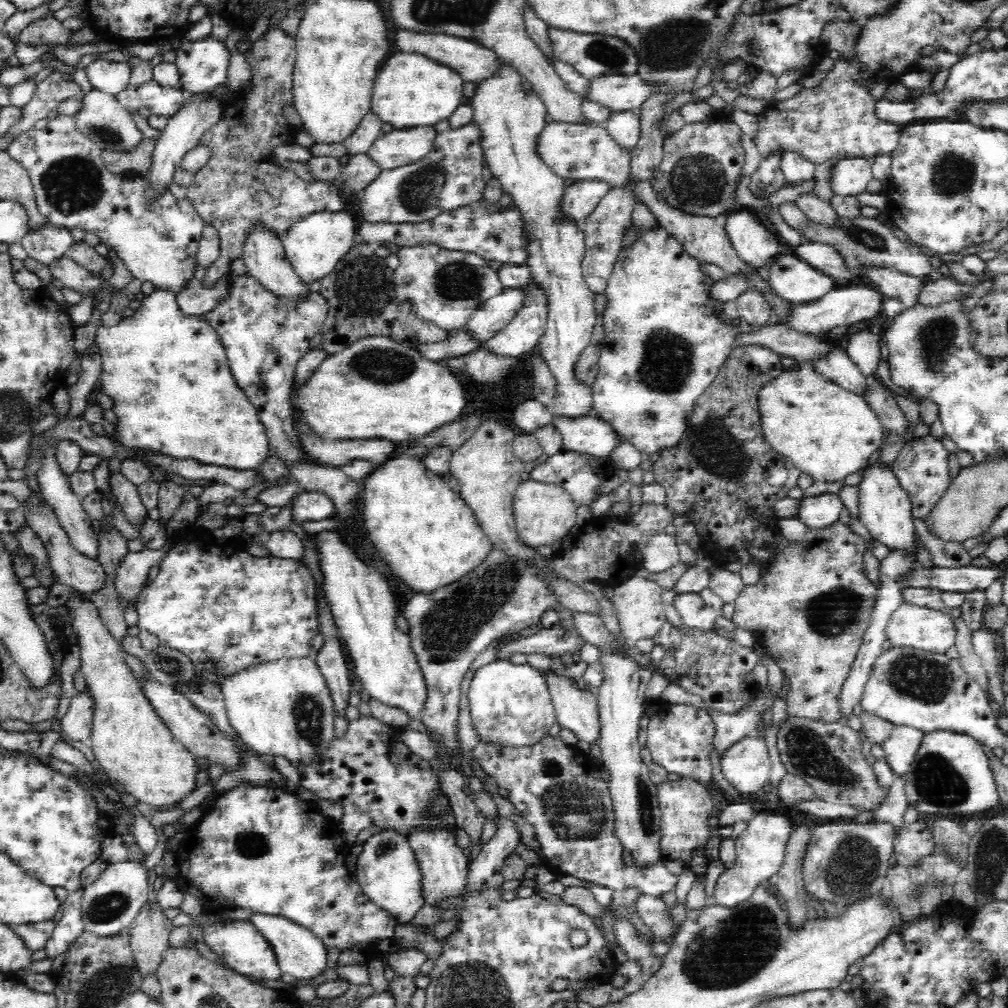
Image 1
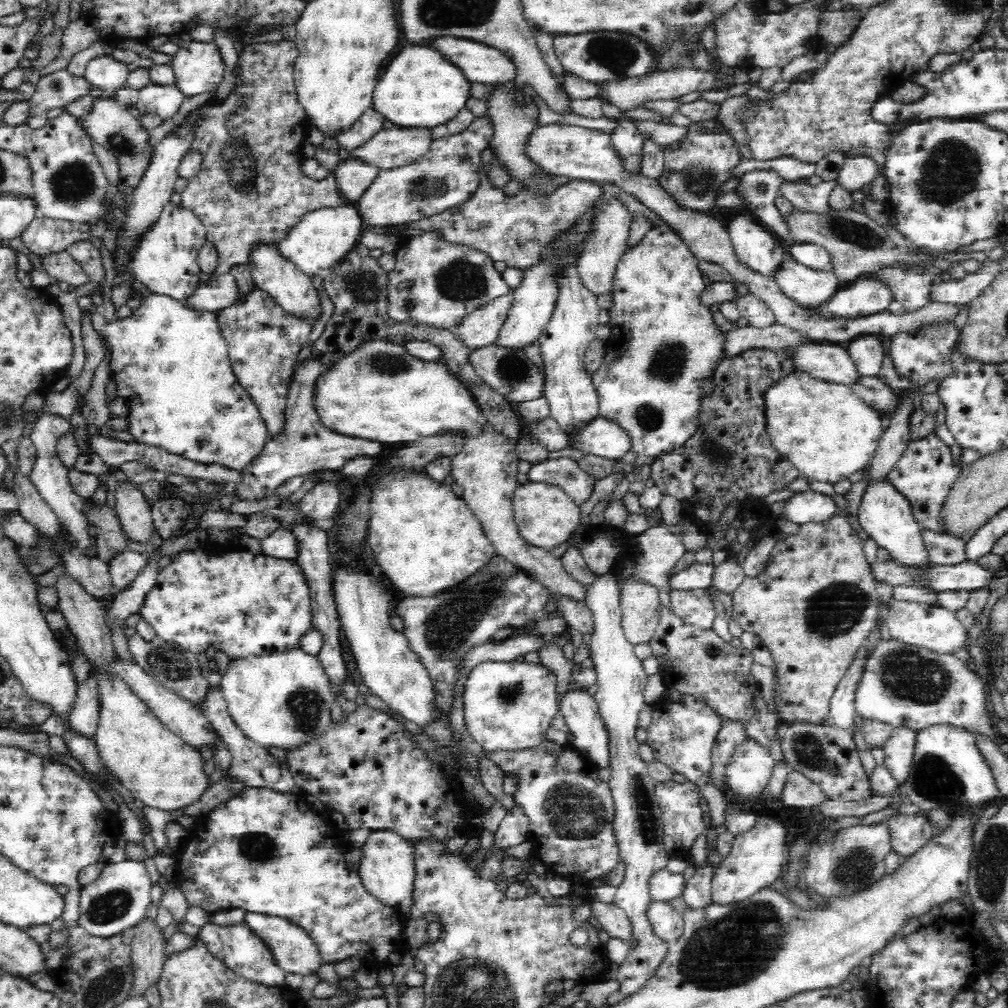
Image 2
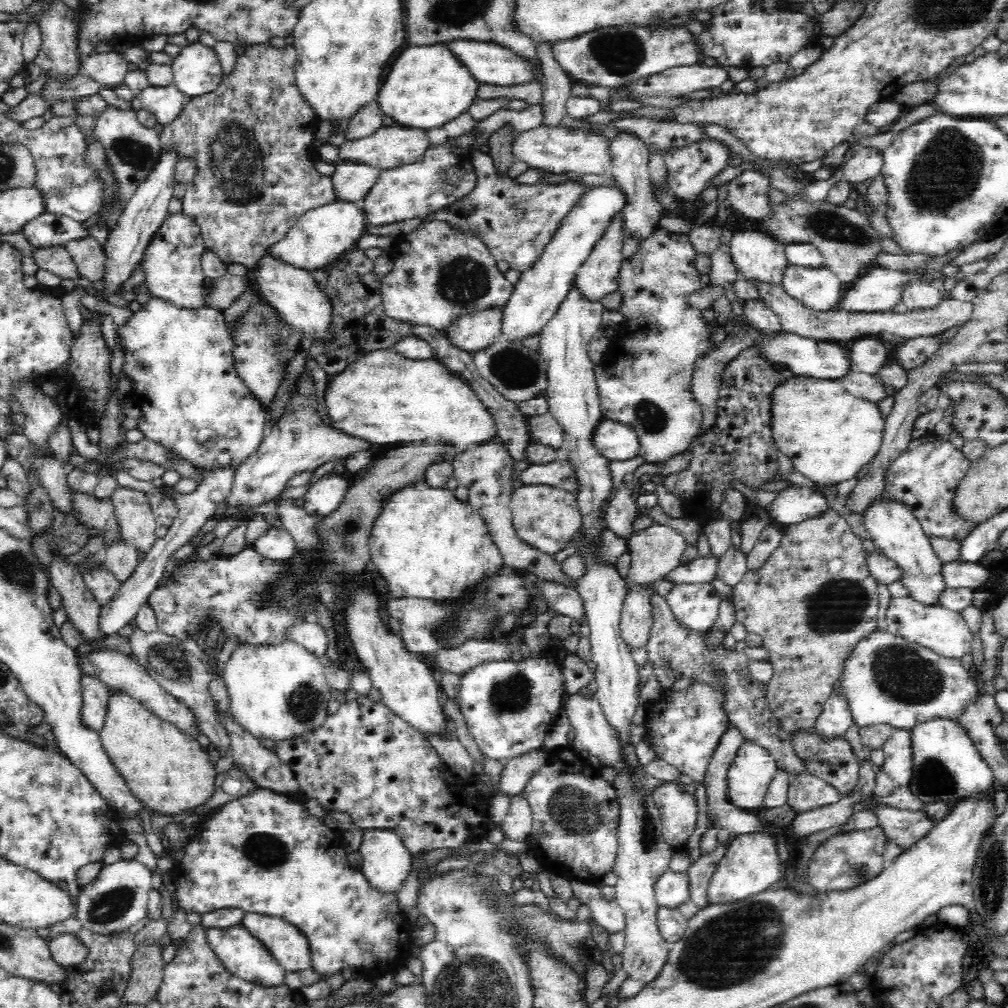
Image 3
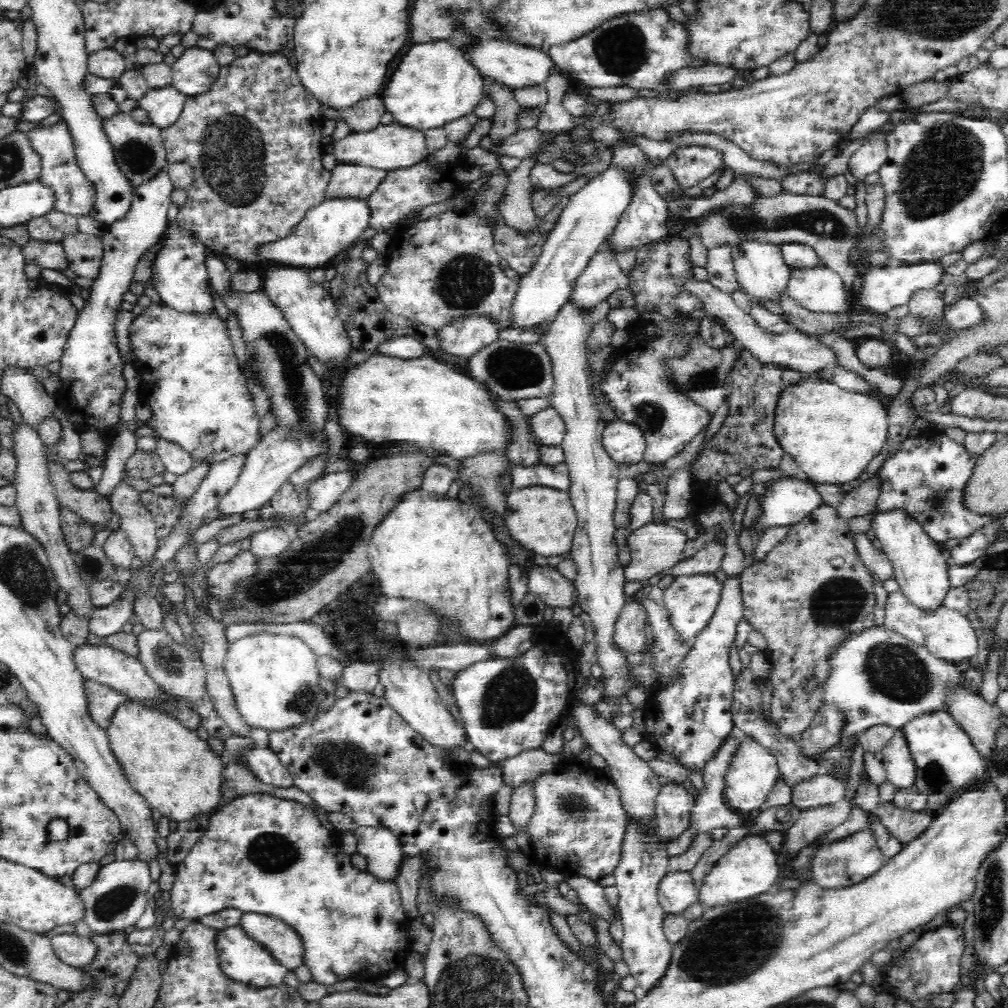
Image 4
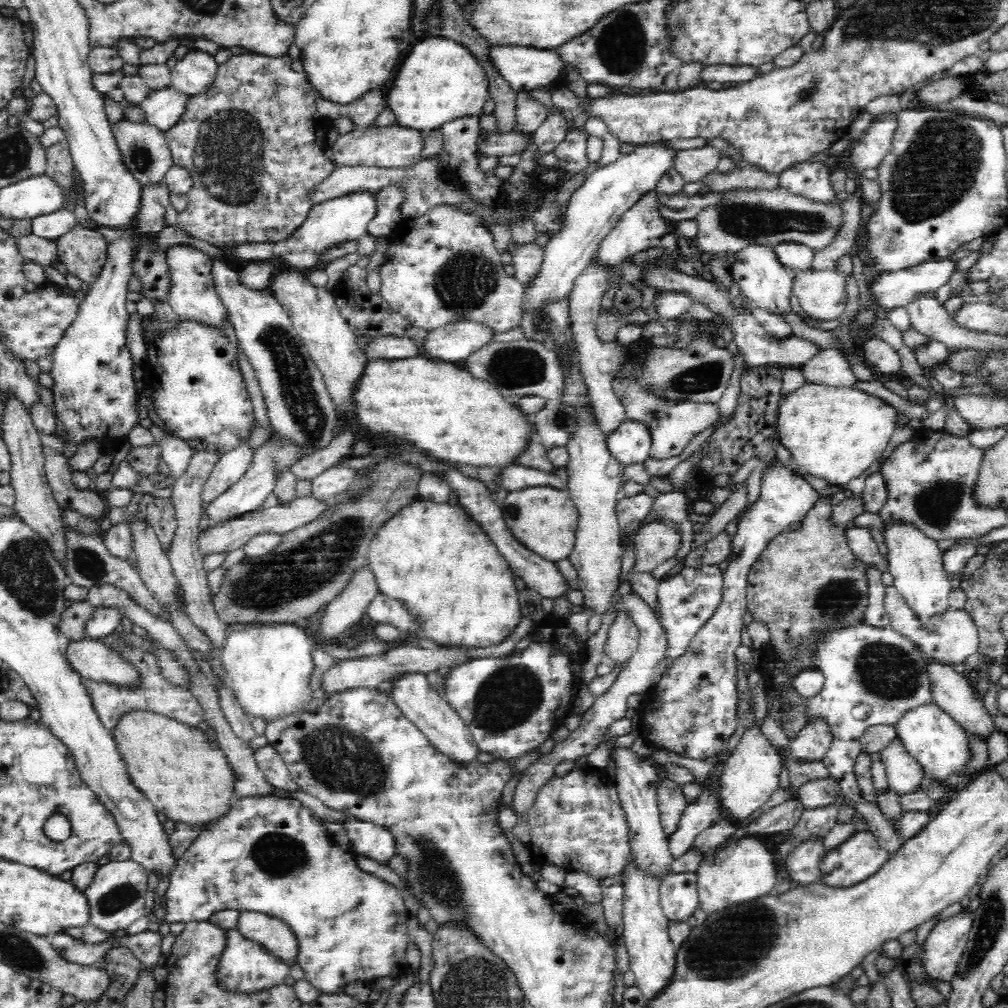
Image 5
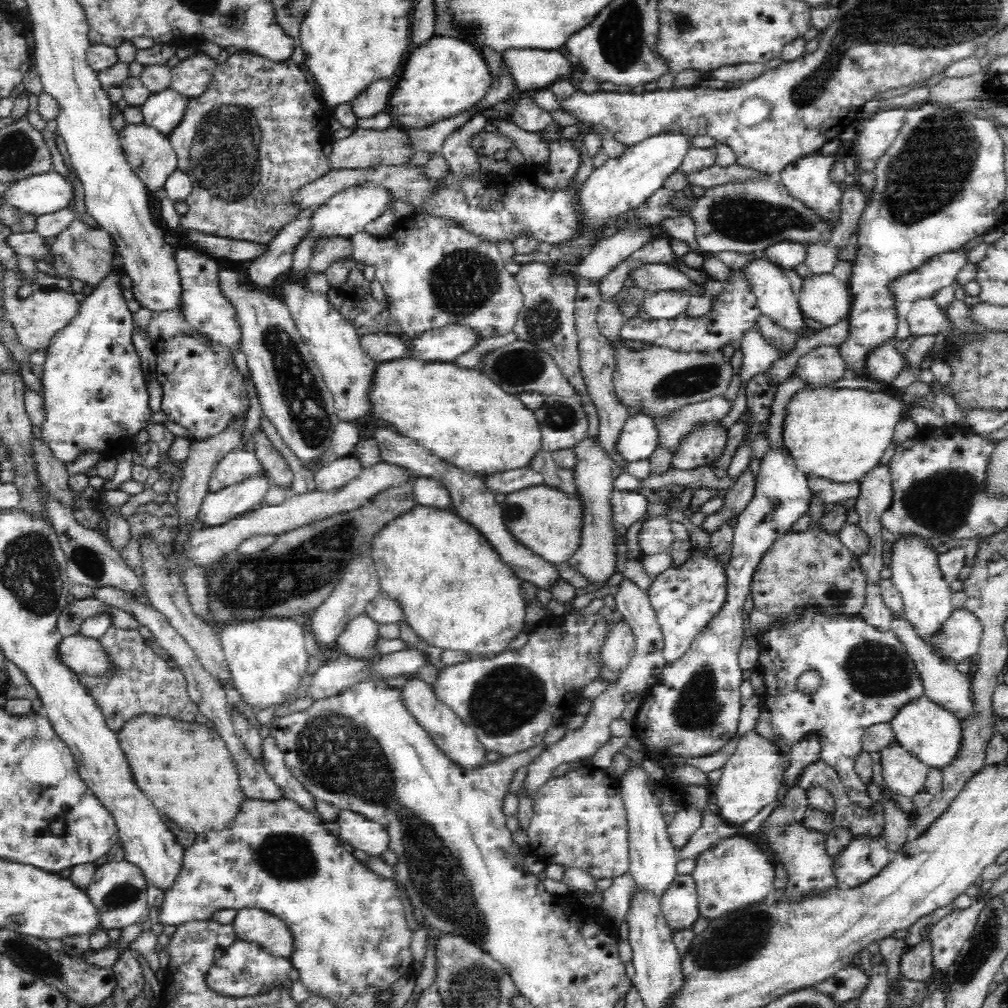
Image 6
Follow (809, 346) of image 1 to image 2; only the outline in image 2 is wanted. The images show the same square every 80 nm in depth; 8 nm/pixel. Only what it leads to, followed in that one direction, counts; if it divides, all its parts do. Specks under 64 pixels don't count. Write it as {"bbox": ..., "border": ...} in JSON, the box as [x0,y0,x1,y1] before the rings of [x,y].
{"bbox":[719,323,812,363],"border":[[[778,323],[766,328],[737,327],[724,333],[723,351],[719,356],[720,363],[726,358],[736,357],[750,348],[770,349],[779,352],[780,349],[785,349],[790,345],[797,345],[802,341],[812,341],[807,340],[799,332],[794,332]]]}

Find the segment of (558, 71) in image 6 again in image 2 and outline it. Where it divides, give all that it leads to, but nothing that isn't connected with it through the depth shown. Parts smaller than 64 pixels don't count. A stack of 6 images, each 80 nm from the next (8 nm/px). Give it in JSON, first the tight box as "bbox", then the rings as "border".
{"bbox":[430,37,518,86],"border":[[[442,37],[430,42],[430,46],[440,50],[444,57],[456,63],[471,83],[504,86],[518,78],[516,63],[505,55],[504,51],[488,46],[487,43]]]}

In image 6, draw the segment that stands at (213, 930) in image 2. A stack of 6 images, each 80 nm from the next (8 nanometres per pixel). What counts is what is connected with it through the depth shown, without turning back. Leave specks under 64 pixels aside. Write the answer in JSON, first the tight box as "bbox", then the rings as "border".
{"bbox":[205,940,292,997],"border":[[[236,940],[222,958],[219,958],[205,976],[210,990],[229,997],[252,997],[282,987],[292,968],[289,958],[270,954],[266,949],[253,942]]]}

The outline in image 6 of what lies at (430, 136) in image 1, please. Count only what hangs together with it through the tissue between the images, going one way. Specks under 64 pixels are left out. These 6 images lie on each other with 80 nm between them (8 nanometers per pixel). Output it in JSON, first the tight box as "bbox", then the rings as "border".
{"bbox":[327,126,412,171],"border":[[[392,126],[384,130],[362,129],[357,127],[354,134],[348,138],[338,139],[331,142],[332,154],[328,156],[327,162],[330,169],[334,171],[343,169],[365,169],[372,164],[381,164],[382,166],[400,167],[410,163],[412,151],[406,145],[406,137],[401,129]]]}

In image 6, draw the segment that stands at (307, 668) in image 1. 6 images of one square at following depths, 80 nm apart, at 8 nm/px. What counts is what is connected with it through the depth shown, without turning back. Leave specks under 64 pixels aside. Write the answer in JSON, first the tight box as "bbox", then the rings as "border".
{"bbox":[218,618,308,708],"border":[[[258,618],[223,623],[218,637],[235,689],[252,708],[280,706],[288,696],[308,682],[305,628],[292,618]]]}

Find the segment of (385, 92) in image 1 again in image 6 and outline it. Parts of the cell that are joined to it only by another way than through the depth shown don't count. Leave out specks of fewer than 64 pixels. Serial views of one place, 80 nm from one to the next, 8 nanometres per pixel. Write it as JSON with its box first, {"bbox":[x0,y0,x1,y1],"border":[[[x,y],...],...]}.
{"bbox":[388,34,493,127],"border":[[[435,34],[408,54],[400,82],[390,96],[388,111],[404,127],[430,126],[441,118],[464,112],[484,98],[491,85],[493,78],[482,49],[466,40]]]}

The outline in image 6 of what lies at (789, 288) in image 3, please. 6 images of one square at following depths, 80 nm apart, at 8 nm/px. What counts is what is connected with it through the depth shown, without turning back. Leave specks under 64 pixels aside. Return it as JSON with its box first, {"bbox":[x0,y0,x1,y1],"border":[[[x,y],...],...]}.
{"bbox":[799,273,849,326],"border":[[[832,273],[814,276],[803,281],[799,303],[806,318],[822,326],[834,326],[846,318],[849,308],[847,284]]]}

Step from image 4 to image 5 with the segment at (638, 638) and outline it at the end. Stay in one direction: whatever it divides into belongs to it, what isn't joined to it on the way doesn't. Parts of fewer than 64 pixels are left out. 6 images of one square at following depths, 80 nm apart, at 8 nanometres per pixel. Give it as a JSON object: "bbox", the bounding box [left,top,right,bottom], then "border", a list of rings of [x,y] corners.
{"bbox":[604,613,638,666],"border":[[[620,613],[614,619],[614,623],[608,630],[608,640],[604,646],[604,654],[610,658],[614,666],[622,666],[624,662],[636,653],[638,648],[638,631],[632,624],[632,620]]]}

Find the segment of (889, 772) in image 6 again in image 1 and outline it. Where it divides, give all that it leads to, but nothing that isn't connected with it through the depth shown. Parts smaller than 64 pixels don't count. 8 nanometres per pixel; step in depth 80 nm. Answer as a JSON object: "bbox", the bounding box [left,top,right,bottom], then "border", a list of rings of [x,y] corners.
{"bbox":[881,726,923,776],"border":[[[896,726],[890,736],[881,744],[886,763],[895,776],[904,776],[913,764],[920,748],[923,732],[910,726]]]}

